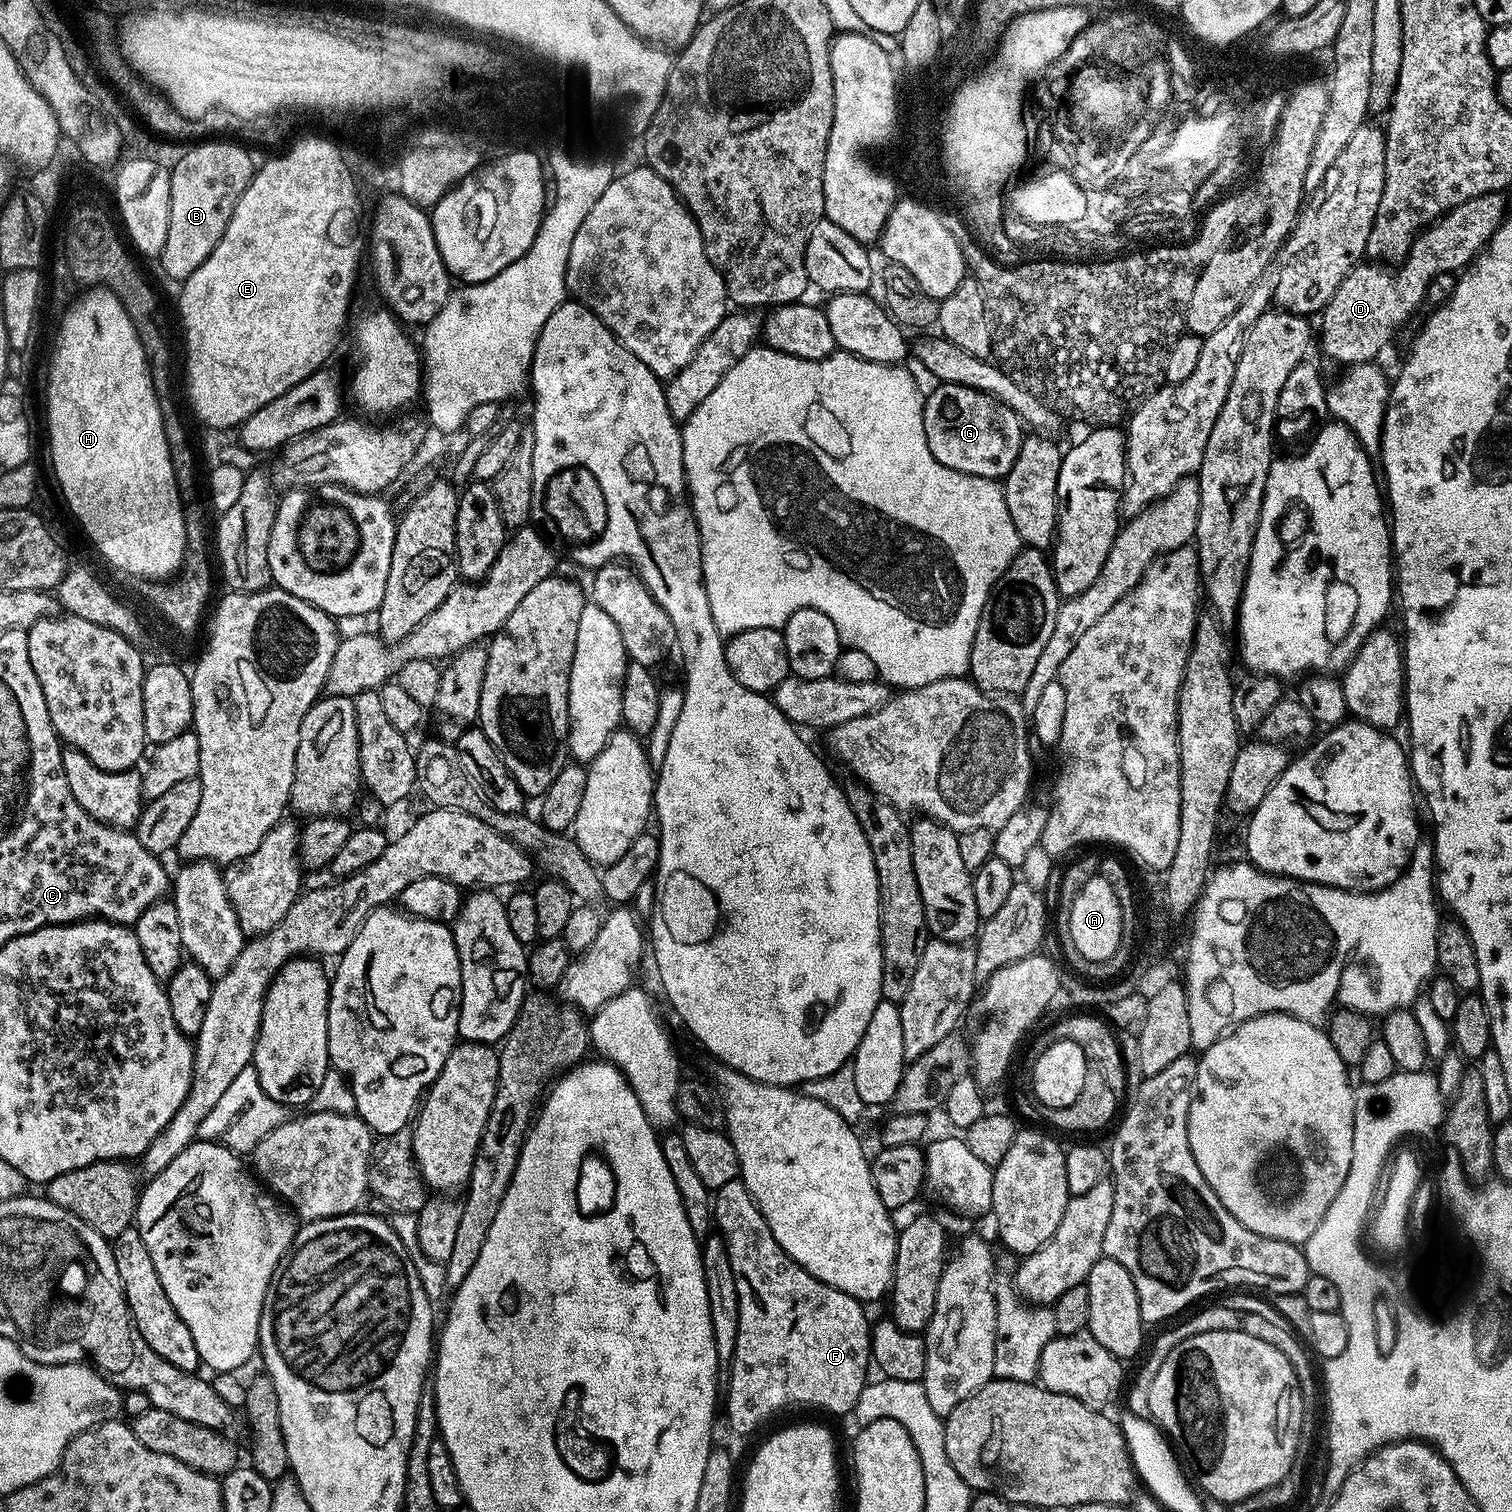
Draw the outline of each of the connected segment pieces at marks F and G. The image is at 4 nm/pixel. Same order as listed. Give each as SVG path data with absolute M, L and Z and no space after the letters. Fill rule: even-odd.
M736 1179L734 1182L726 1182L726 1186L715 1189L712 1201L712 1214L714 1217L714 1228L718 1235L724 1239L726 1254L730 1258L730 1266L734 1270L734 1282L738 1290L738 1302L740 1303L740 1313L736 1319L736 1349L732 1355L732 1366L727 1373L728 1376L728 1424L737 1432L744 1436L747 1432L752 1432L763 1420L768 1420L772 1412L779 1408L788 1408L791 1404L813 1404L816 1408L825 1408L828 1412L848 1412L851 1413L858 1402L858 1394L862 1394L864 1385L869 1383L868 1368L870 1369L870 1349L872 1338L870 1335L870 1319L864 1313L865 1305L854 1299L850 1294L814 1278L805 1268L800 1268L798 1262L794 1262L778 1246L766 1218L760 1213L760 1208L754 1202L754 1198L746 1190L743 1180Z
M937 383L924 401L924 429L930 454L962 474L1000 480L1007 476L1026 435L1025 425L997 396L961 384Z

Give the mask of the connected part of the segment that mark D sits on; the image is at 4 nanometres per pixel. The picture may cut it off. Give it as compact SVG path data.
M1491 192L1490 194L1482 194L1478 198L1470 198L1470 202L1462 202L1462 206L1454 206L1448 213L1444 216L1440 216L1433 222L1433 224L1428 225L1427 228L1417 231L1415 233L1412 245L1407 254L1404 255L1403 260L1399 261L1398 267L1400 268L1397 272L1391 272L1391 267L1385 266L1380 262L1361 262L1353 268L1351 274L1349 274L1343 282L1338 286L1338 290L1334 290L1334 294L1330 298L1330 302L1327 306L1319 313L1318 319L1320 319L1320 328L1318 324L1318 344L1324 347L1324 352L1332 360L1337 360L1338 363L1344 364L1343 366L1351 366L1358 363L1366 363L1368 361L1375 361L1377 359L1376 355L1387 346L1392 340L1392 335L1407 322L1412 316L1412 311L1419 306L1420 303L1425 303L1426 297L1428 295L1428 287L1432 284L1432 281L1438 276L1445 274L1456 274L1461 270L1468 267L1469 264L1475 260L1477 254L1479 254L1484 245L1487 244L1488 239L1493 236L1493 234L1498 230L1498 226L1504 220L1504 214L1506 211L1506 205L1504 205L1504 198L1506 198L1504 192Z

